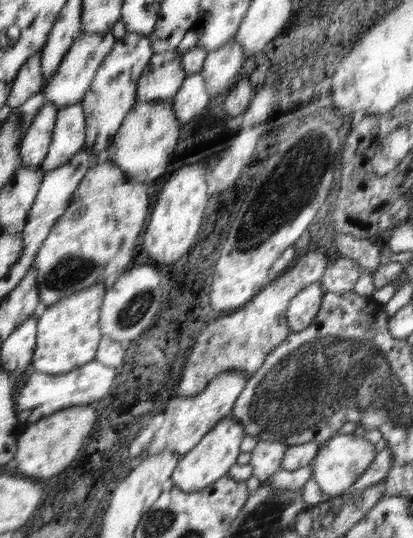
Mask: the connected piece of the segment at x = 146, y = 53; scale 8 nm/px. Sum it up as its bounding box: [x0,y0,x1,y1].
[80,32,153,156]

